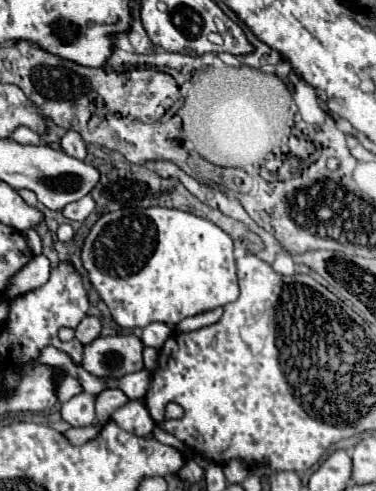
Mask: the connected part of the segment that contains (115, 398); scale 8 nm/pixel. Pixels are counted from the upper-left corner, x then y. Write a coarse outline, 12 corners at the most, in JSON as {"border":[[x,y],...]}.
{"border":[[103,390],[95,410],[97,422],[107,418],[129,398],[121,390]]}

